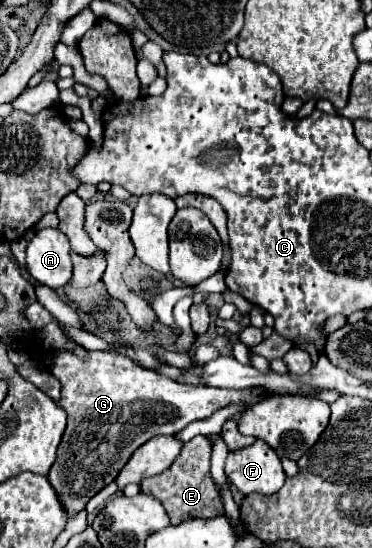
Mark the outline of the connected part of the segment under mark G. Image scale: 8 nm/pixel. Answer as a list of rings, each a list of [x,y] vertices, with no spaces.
[[[59,350],[53,354],[43,352],[41,356],[49,364],[49,372],[61,383],[61,397],[57,404],[67,412],[67,430],[57,448],[57,460],[47,474],[49,484],[61,498],[63,510],[67,512],[67,520],[79,514],[81,510],[85,510],[87,502],[97,492],[101,492],[107,484],[111,484],[121,472],[121,468],[129,462],[133,452],[139,446],[143,446],[147,440],[151,440],[153,436],[177,434],[187,424],[209,418],[215,410],[223,406],[229,406],[235,402],[247,402],[251,406],[265,398],[263,390],[223,390],[223,388],[211,388],[211,386],[181,384],[177,380],[167,378],[165,374],[137,366],[127,356],[115,356],[107,352],[89,352],[87,360],[81,360],[75,354],[65,350]]]

